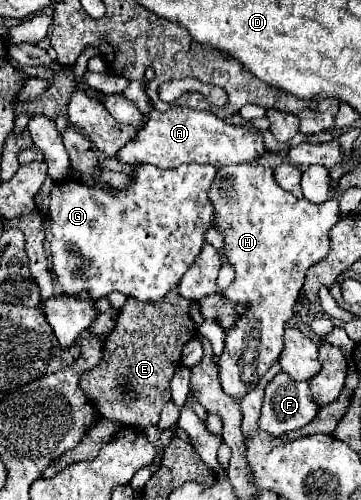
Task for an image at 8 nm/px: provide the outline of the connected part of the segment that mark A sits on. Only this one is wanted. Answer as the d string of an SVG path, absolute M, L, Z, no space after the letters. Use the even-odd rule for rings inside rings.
M173 106L167 112L153 110L147 126L119 150L117 160L123 164L153 164L159 168L175 168L179 164L191 162L221 168L227 164L255 162L263 154L265 154L263 134L257 132L249 122L229 124L211 112Z

